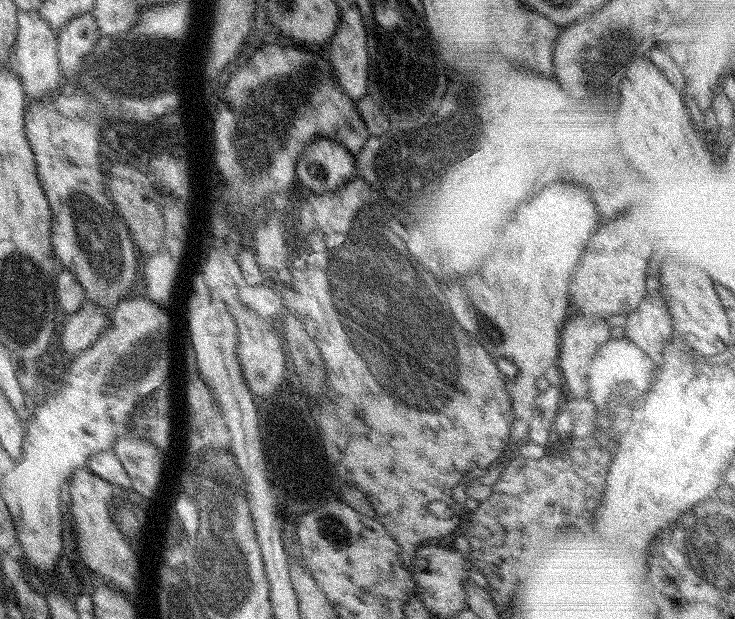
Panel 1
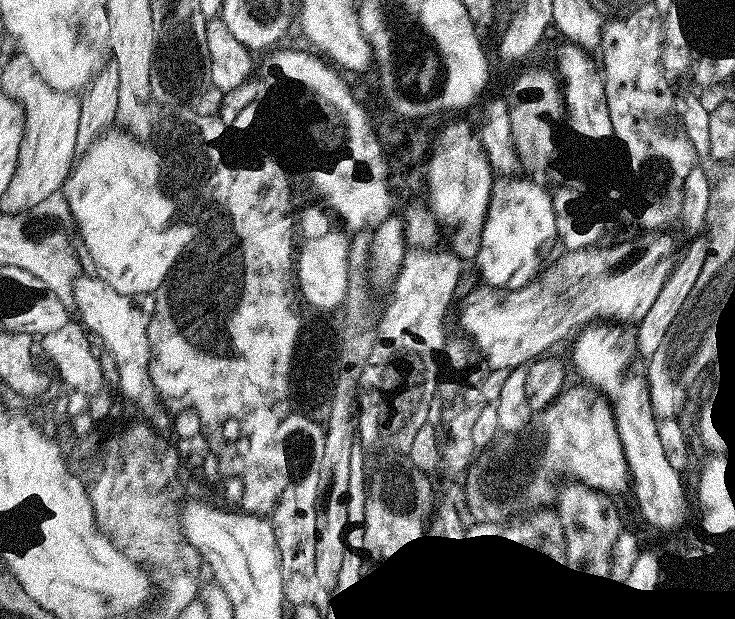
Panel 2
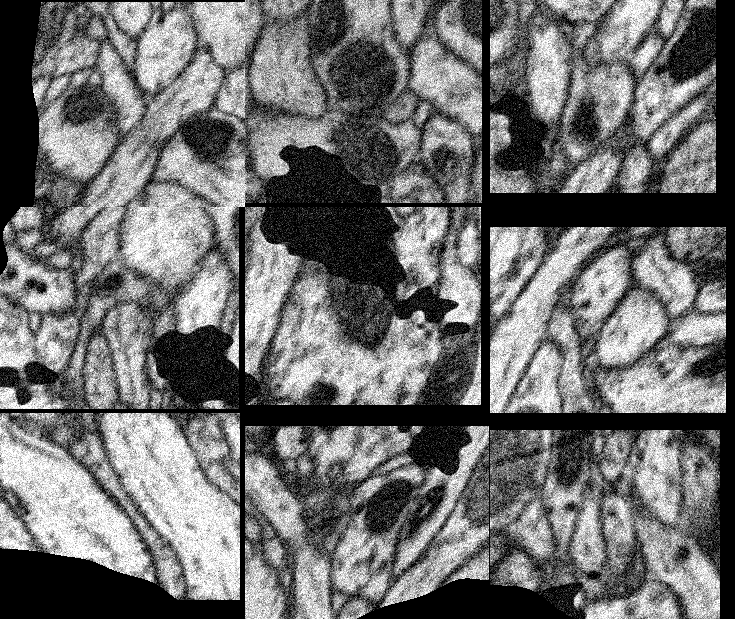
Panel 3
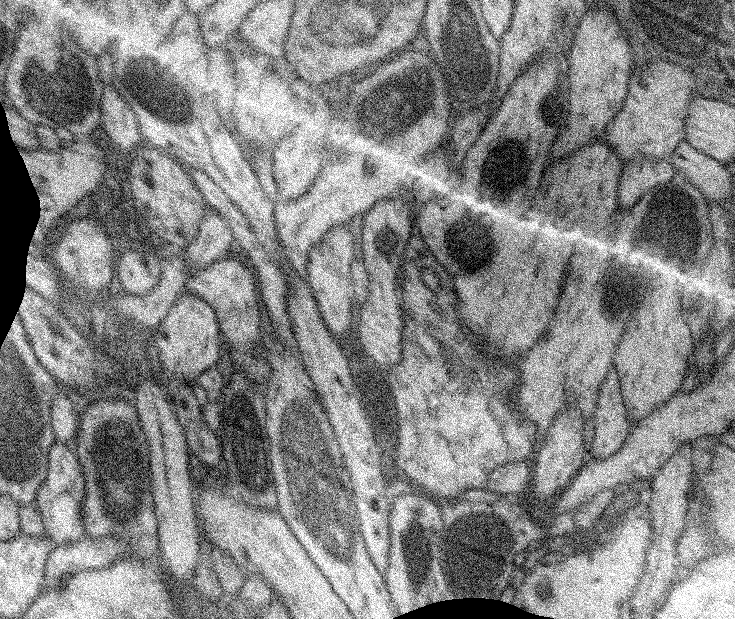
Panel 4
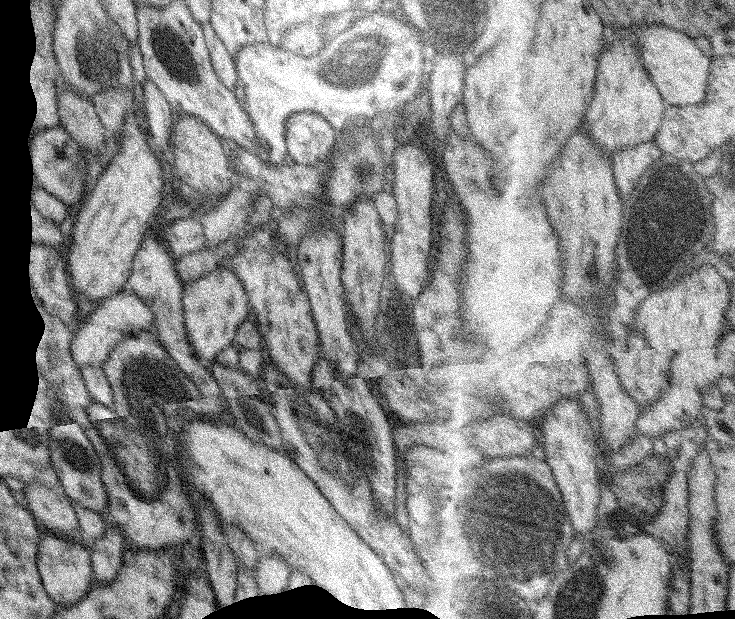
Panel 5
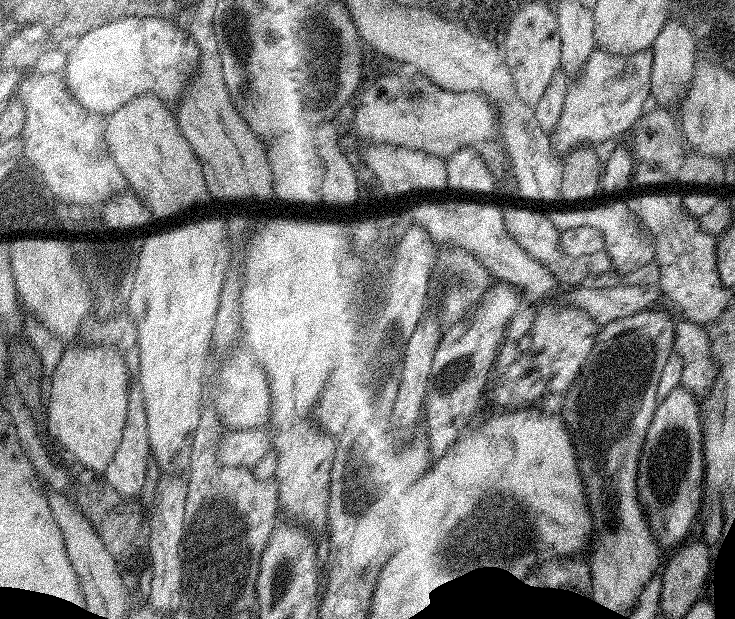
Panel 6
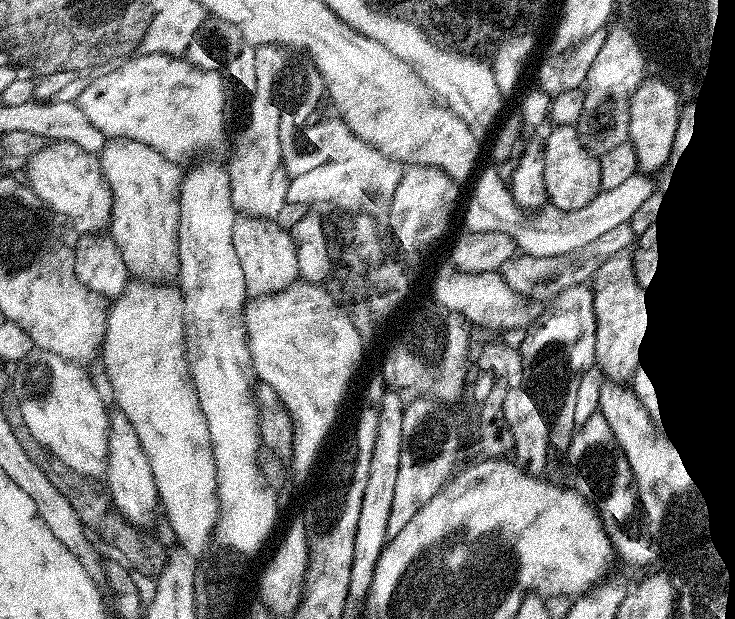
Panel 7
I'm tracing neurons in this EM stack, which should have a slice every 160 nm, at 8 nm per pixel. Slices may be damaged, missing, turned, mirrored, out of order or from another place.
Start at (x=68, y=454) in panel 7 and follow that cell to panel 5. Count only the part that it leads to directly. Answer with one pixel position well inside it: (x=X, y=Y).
(x=681, y=325)

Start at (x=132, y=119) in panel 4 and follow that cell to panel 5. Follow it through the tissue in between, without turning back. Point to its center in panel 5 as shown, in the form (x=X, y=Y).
(x=158, y=111)

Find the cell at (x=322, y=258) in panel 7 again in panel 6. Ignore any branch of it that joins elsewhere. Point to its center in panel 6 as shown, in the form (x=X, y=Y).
(x=340, y=194)

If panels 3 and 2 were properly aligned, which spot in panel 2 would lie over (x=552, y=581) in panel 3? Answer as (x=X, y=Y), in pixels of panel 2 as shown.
(x=453, y=509)

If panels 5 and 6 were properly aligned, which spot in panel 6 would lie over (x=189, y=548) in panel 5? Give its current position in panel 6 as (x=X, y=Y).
(x=573, y=575)

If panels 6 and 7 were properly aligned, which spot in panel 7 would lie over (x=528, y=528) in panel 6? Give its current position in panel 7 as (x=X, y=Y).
(x=491, y=573)

